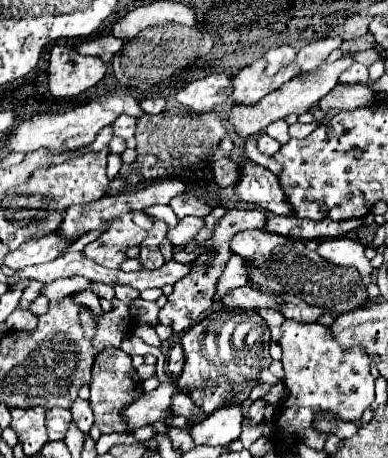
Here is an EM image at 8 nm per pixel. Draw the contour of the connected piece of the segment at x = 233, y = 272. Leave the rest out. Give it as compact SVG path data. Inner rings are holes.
M234 253L230 255L230 259L224 267L224 273L218 279L218 293L216 293L216 303L214 303L218 309L222 307L220 299L224 297L224 293L228 293L234 287L242 287L248 283L248 277L250 277L248 267L250 267L250 263L246 259L242 259L240 255L234 255Z

